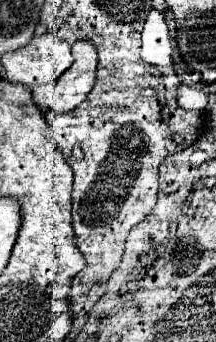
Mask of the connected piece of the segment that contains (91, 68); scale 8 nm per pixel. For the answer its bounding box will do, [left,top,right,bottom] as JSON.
[31,40,97,112]

